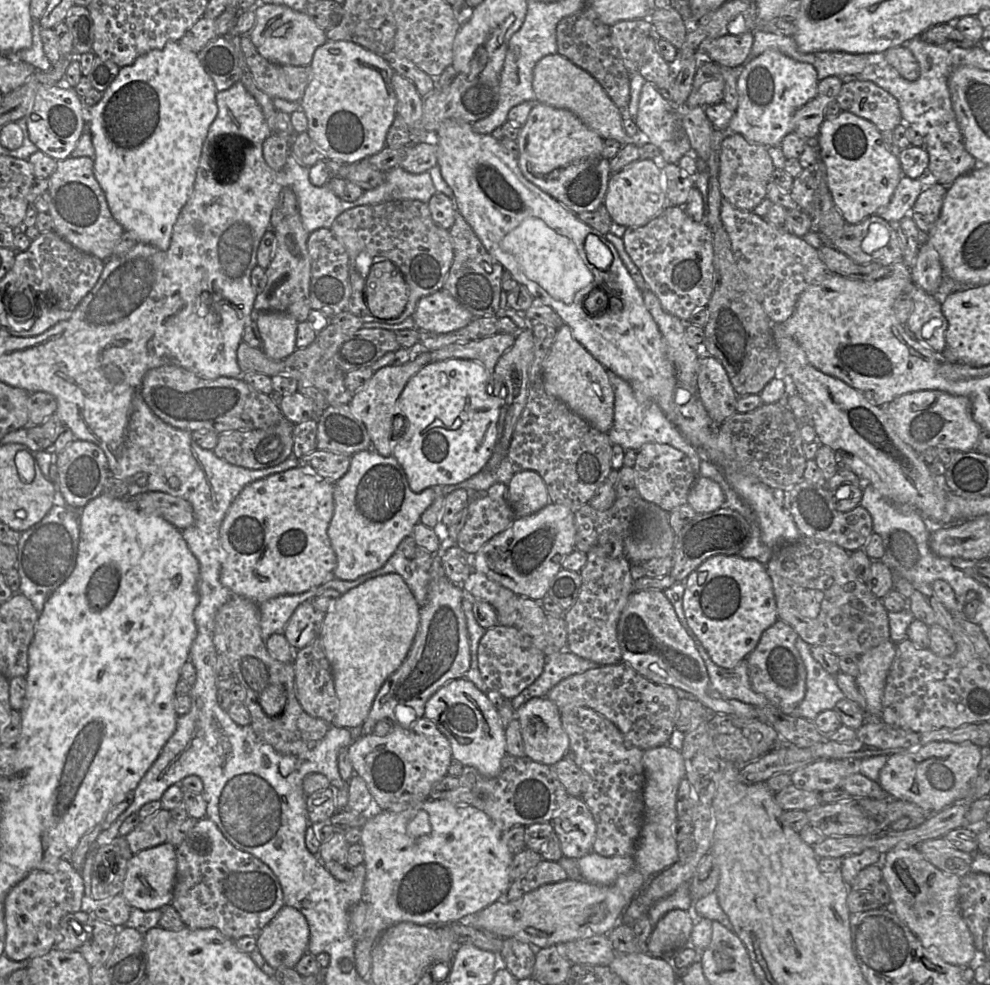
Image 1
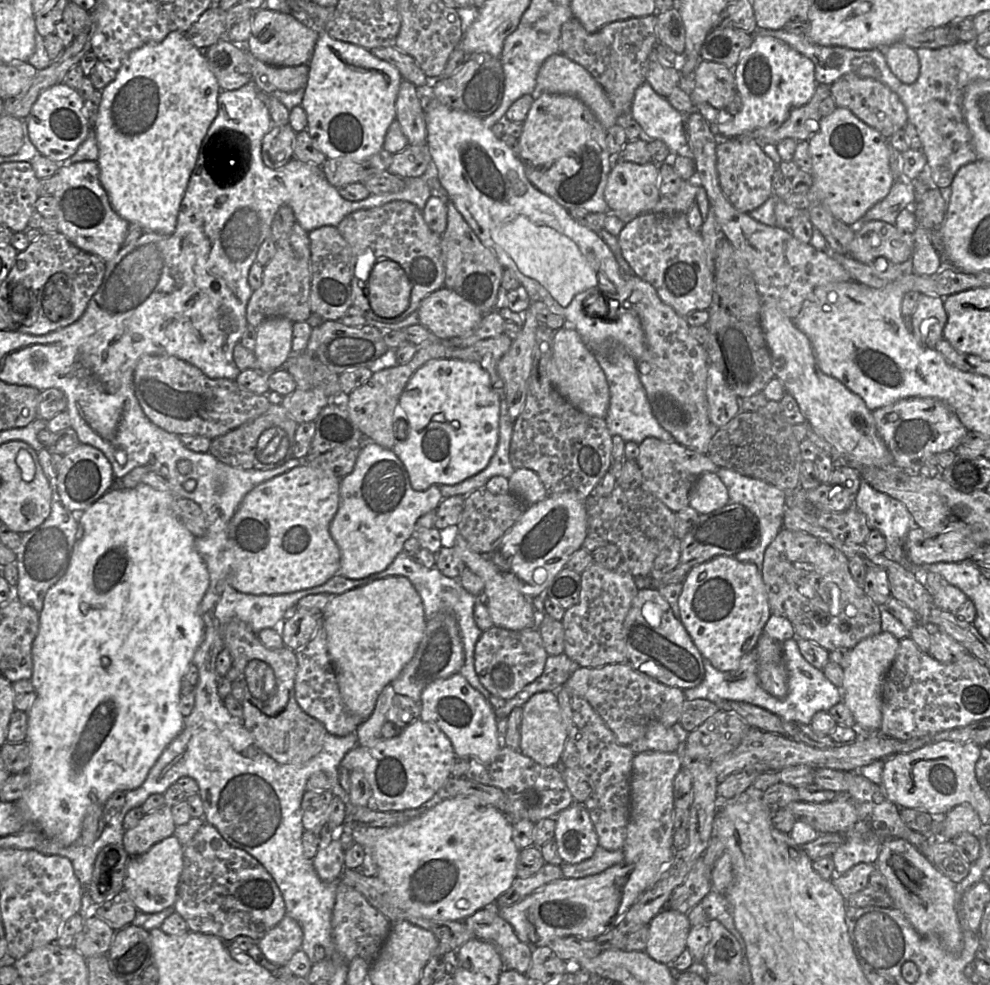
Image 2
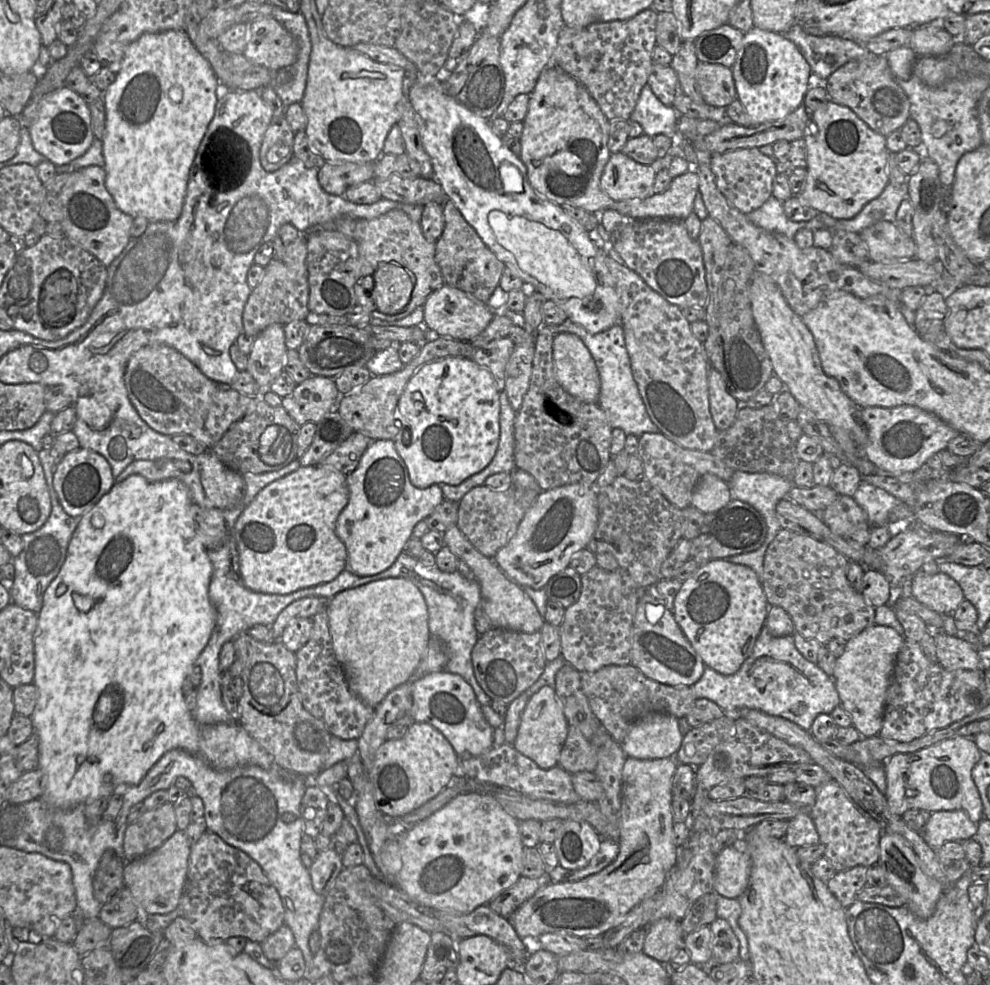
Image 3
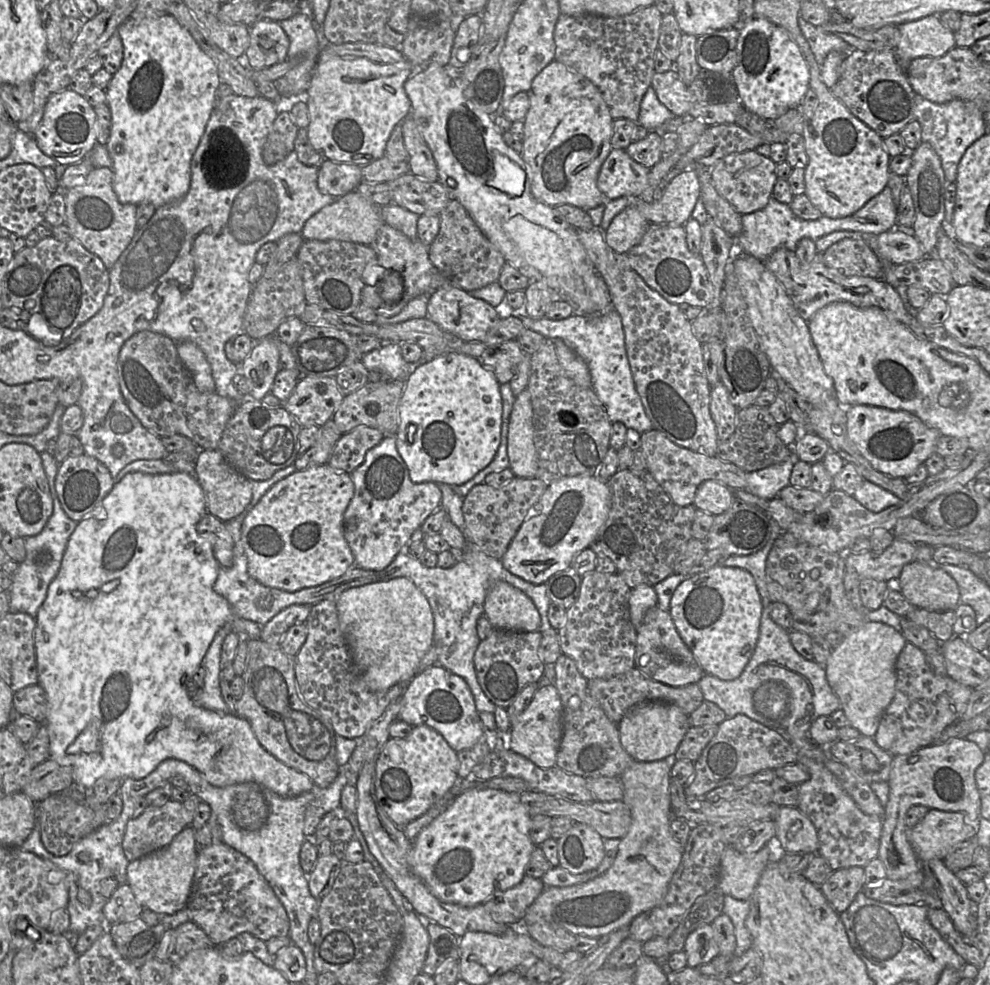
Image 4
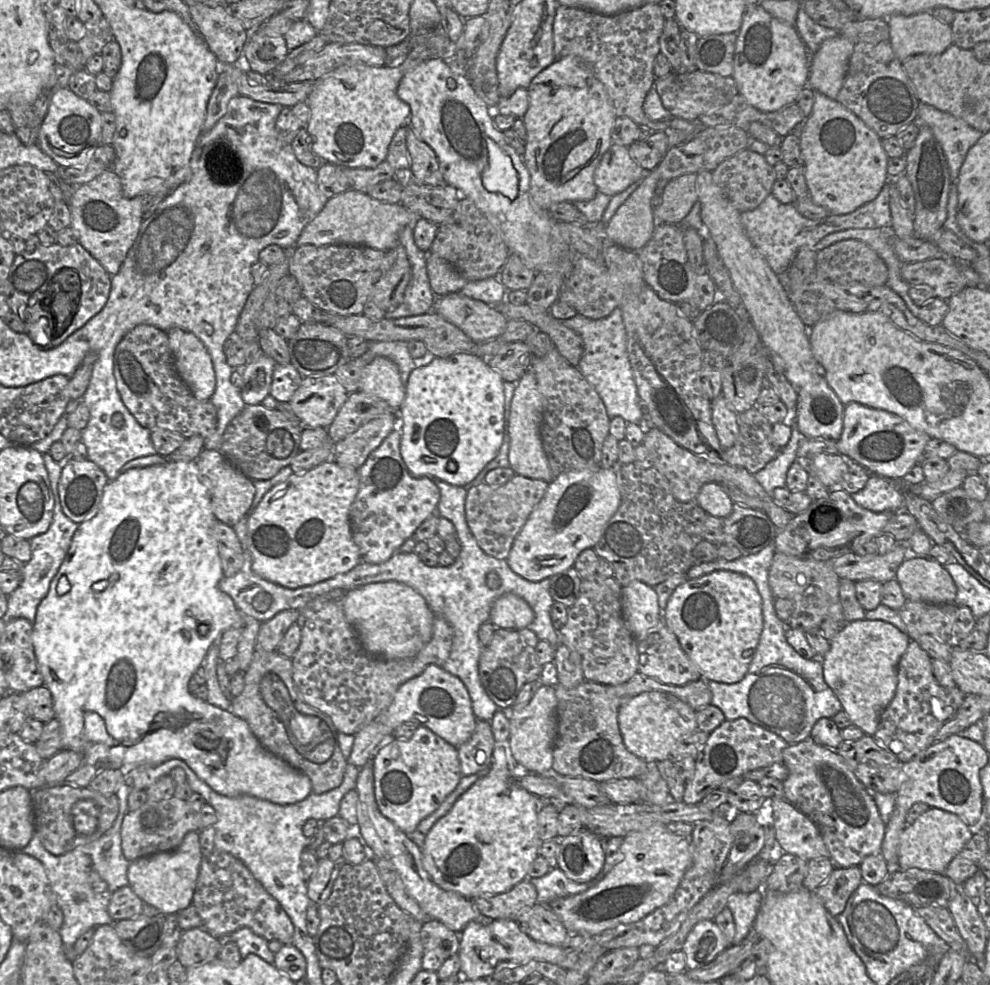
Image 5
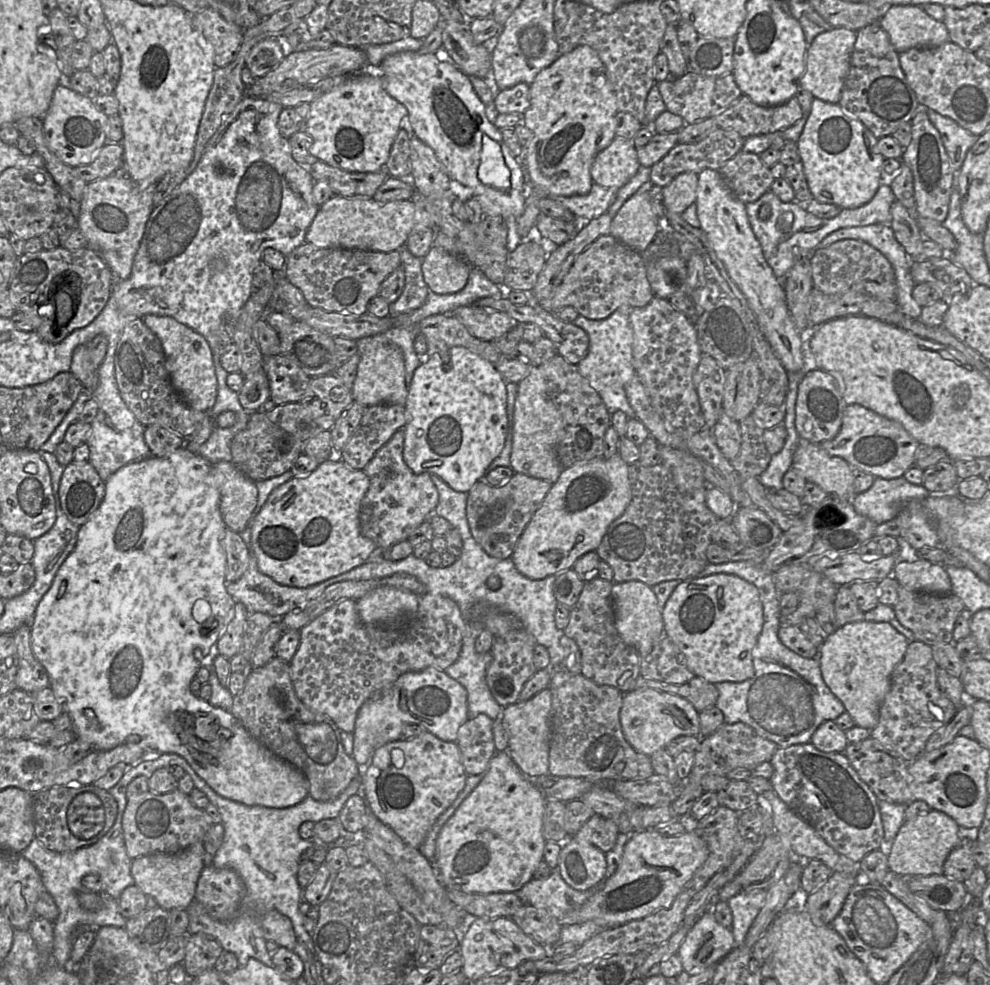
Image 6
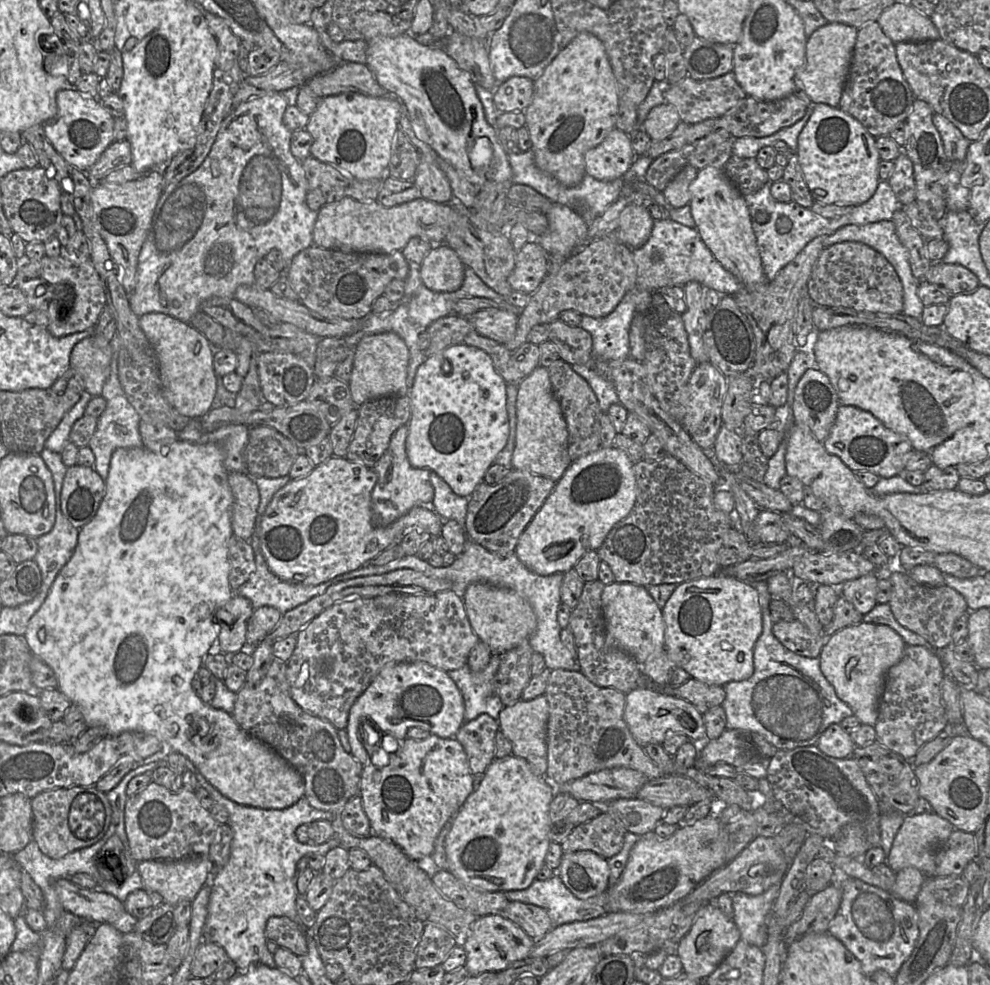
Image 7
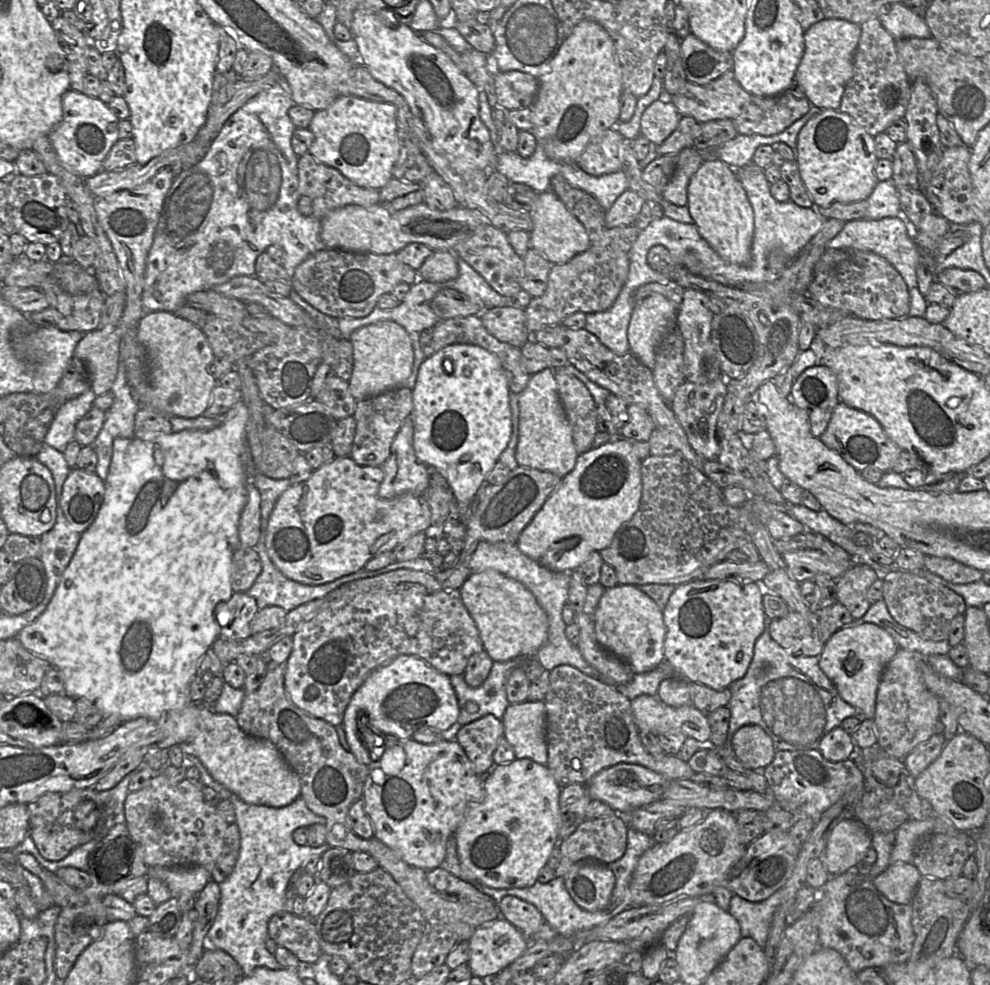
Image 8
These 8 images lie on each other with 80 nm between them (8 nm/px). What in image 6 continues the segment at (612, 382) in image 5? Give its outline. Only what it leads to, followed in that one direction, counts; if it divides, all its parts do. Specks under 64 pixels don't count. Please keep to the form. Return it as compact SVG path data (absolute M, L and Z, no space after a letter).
M622 305L606 319L592 320L579 315L573 322L589 337L588 354L577 365L579 372L600 395L610 415L620 410L628 418L635 417L625 392L625 385L636 374L633 366L633 329L630 323L630 314L633 309L633 307Z

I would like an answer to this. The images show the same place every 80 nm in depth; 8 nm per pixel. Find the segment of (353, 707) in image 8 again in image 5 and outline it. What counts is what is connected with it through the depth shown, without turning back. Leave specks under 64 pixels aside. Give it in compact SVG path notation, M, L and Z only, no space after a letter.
M429 665L420 675L403 683L398 688L390 706L354 735L348 762L361 769L379 749L395 739L393 732L403 723L414 723L417 726L426 727L457 749L471 737L477 721L464 683L442 667Z

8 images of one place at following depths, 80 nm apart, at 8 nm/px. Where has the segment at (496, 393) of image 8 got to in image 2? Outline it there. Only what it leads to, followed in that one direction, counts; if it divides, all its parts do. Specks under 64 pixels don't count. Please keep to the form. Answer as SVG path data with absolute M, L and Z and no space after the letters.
M456 358L429 360L414 372L398 405L398 417L405 424L392 450L404 464L414 490L461 483L488 465L498 444L500 396L492 389L489 373L479 364Z

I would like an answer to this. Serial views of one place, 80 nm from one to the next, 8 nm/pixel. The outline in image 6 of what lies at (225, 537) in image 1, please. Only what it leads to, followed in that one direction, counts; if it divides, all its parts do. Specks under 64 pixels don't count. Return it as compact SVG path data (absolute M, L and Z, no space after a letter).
M337 455L305 476L294 476L272 491L254 519L251 540L261 573L290 587L308 587L346 573L370 559L378 550L360 530L361 502L370 486L363 470L352 469Z

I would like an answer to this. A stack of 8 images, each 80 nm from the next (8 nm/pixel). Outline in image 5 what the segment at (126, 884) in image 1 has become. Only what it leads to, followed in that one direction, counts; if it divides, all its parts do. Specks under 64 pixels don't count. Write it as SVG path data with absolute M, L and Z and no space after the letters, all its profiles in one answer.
M190 831L175 849L131 861L127 870L128 885L144 903L166 915L176 914L192 904L202 858L199 831Z

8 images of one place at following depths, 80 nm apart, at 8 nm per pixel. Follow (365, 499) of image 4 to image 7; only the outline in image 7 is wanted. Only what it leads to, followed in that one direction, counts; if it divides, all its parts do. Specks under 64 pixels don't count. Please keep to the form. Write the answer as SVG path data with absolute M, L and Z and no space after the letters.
M409 425L400 426L392 435L389 447L373 467L378 476L371 495L372 522L376 527L385 527L396 521L415 506L430 506L434 489L430 481L430 470L413 467L406 452Z

